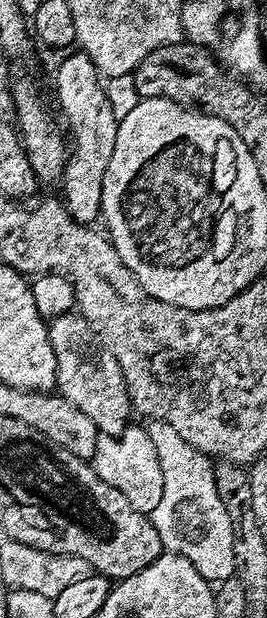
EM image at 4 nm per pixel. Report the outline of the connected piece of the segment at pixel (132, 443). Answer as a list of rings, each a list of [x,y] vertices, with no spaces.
[[[130,424],[119,435],[102,437],[93,449],[91,465],[96,477],[127,496],[127,504],[131,504],[131,508],[146,516],[159,508],[159,499],[163,496],[163,474],[155,446],[151,444],[148,429],[144,425]]]

